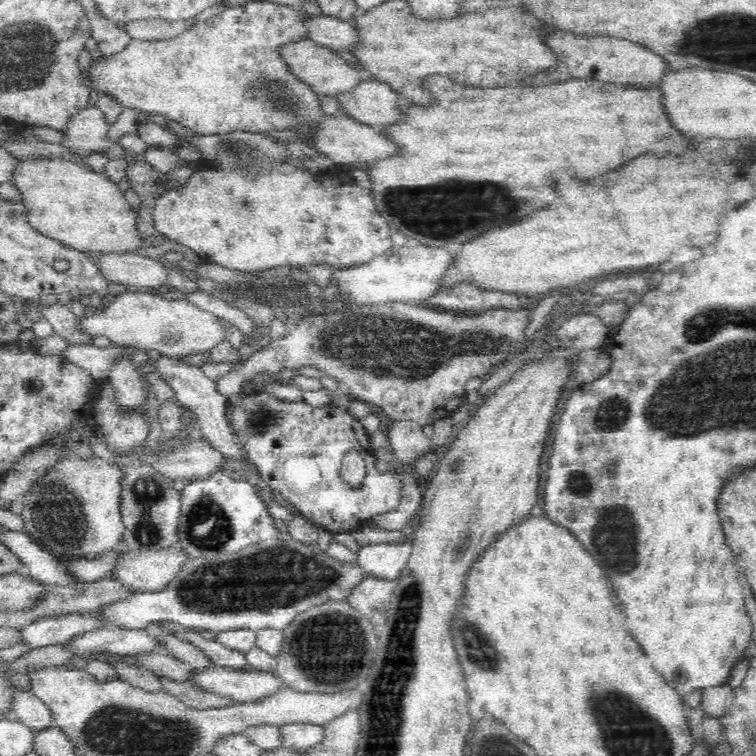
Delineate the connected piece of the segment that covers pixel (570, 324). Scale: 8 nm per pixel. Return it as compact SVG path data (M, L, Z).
M580 314L560 324L554 335L563 342L575 342L577 348L590 350L603 347L609 329L594 314Z

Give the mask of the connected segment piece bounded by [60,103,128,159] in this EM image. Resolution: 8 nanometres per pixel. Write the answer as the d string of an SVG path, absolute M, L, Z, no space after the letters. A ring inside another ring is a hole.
M89 103L76 116L70 117L61 130L64 138L60 144L76 156L104 154L109 159L128 157L118 141L108 136L109 125L104 121L102 111Z

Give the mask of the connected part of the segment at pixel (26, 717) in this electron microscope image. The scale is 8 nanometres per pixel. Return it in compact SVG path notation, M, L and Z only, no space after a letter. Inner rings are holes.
M30 690L14 691L9 704L8 717L37 733L51 726L51 714L43 700Z

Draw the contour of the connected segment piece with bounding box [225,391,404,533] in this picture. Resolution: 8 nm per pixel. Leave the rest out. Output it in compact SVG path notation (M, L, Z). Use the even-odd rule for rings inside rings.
M255 391L254 394L244 394L236 404L228 404L225 412L226 420L236 432L235 439L242 450L246 450L247 458L252 460L260 476L274 487L274 494L280 494L282 498L289 500L303 516L324 530L330 533L354 532L362 528L372 515L390 512L400 506L404 492L404 473L398 473L398 470L380 472L376 468L376 458L366 428L345 407L331 404L311 406L304 399L286 401L266 392ZM353 449L361 452L366 462L366 476L360 488L352 488L340 475L343 458Z

